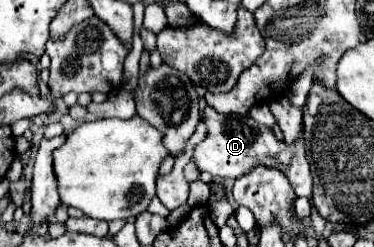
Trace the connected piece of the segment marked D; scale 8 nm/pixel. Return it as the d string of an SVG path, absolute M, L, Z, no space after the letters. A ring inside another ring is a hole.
M205 106L203 110L203 122L207 124L207 138L195 148L193 162L197 164L199 170L211 172L215 178L239 178L247 172L251 172L255 166L267 166L267 168L277 168L283 172L295 194L309 198L313 192L313 176L309 170L309 162L305 156L305 138L303 134L293 142L285 144L285 140L275 138L271 128L257 124L249 116L239 116L239 114L219 114L215 108Z

